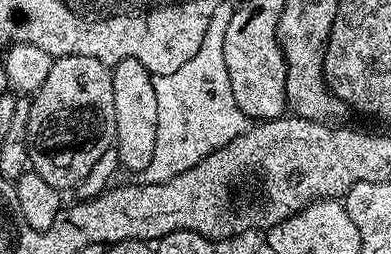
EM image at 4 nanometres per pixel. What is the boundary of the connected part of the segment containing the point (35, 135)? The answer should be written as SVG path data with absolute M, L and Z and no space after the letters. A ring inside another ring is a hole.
M92 56L55 57L48 80L30 98L26 156L29 169L35 170L59 192L82 182L106 154L112 138L112 70Z

